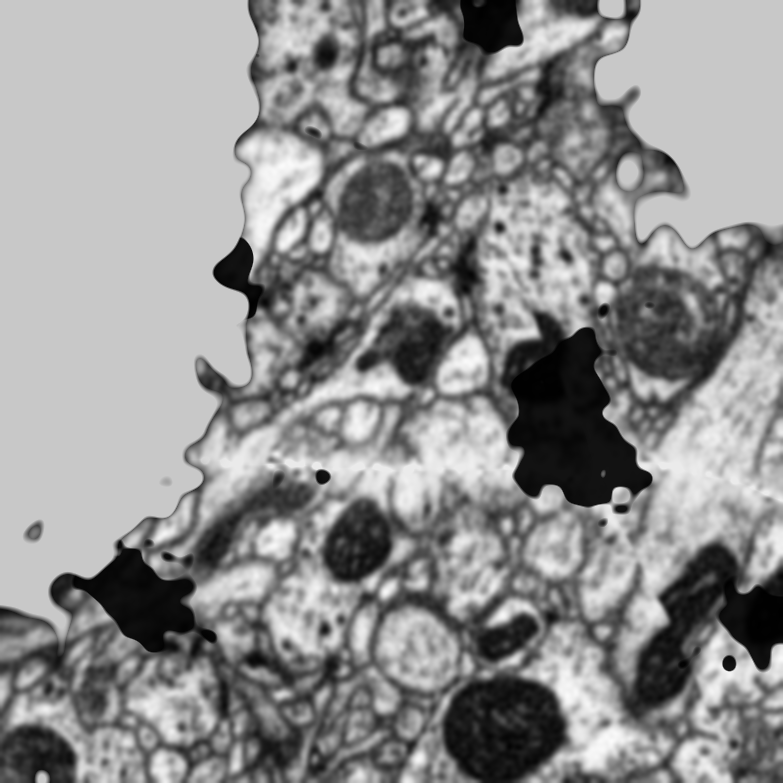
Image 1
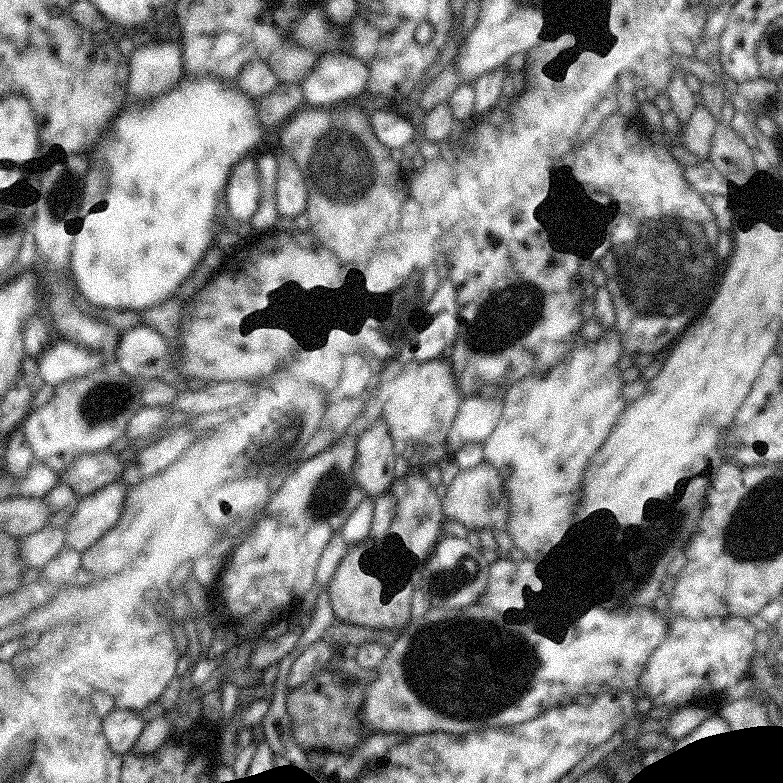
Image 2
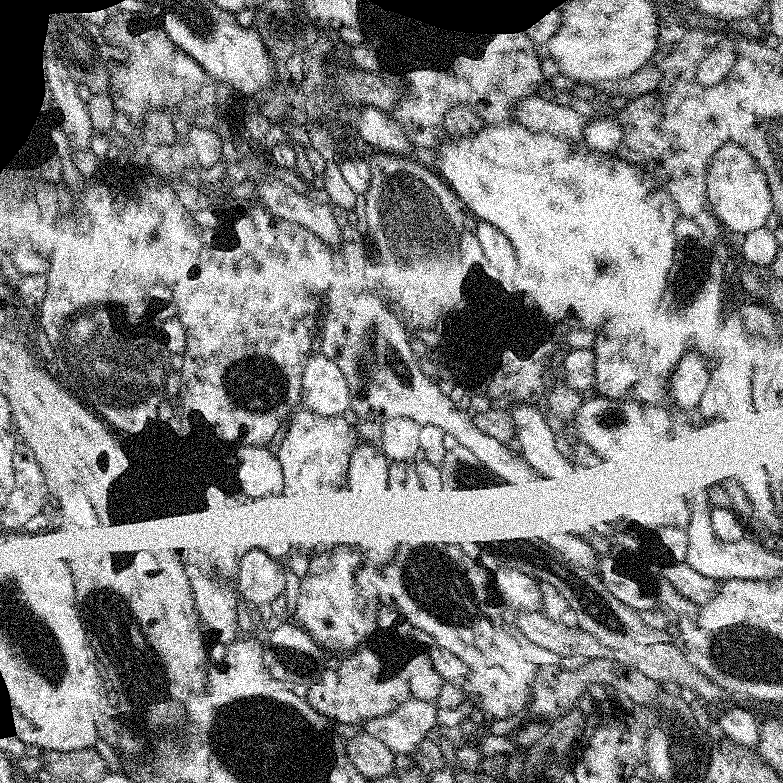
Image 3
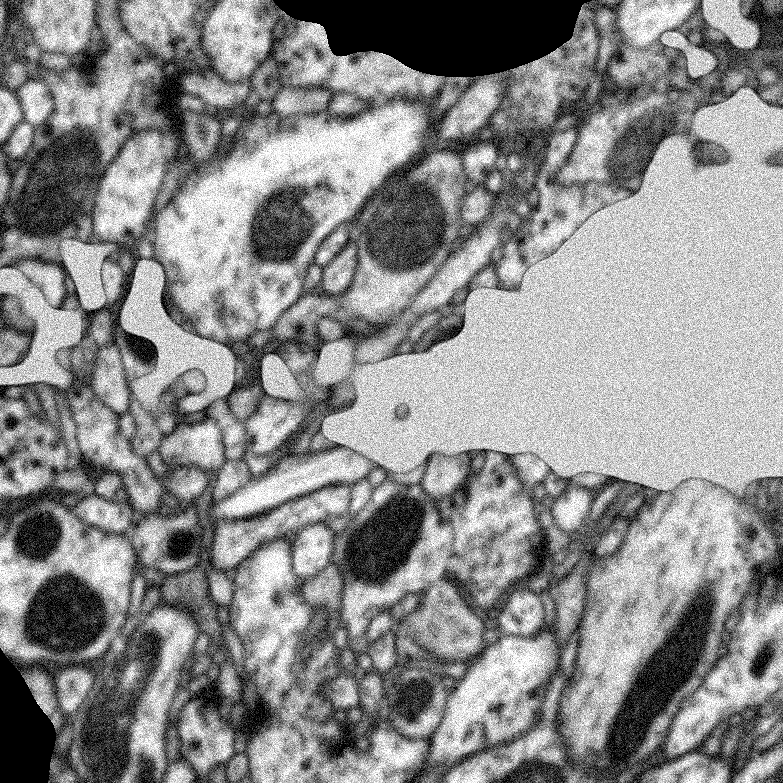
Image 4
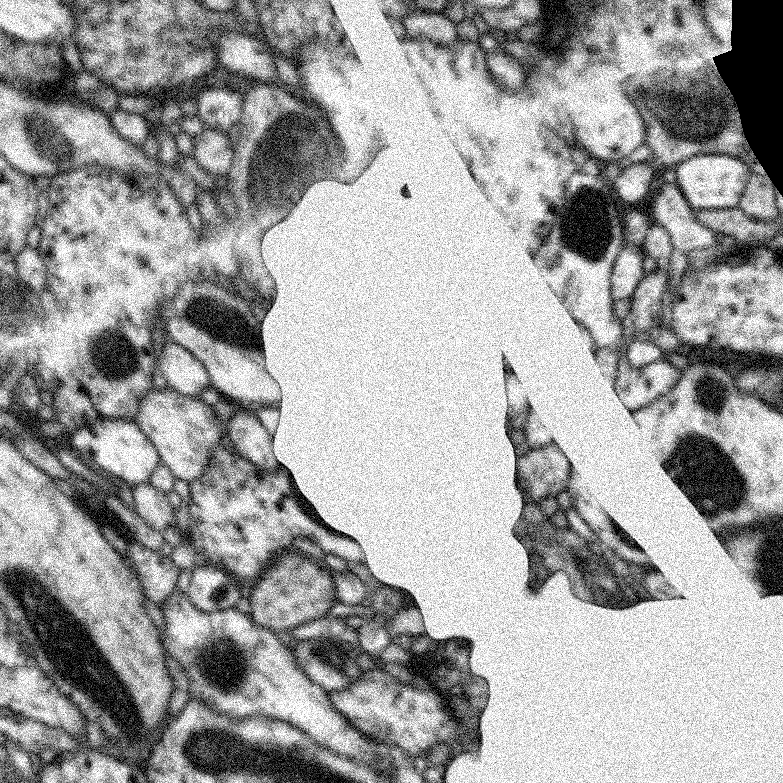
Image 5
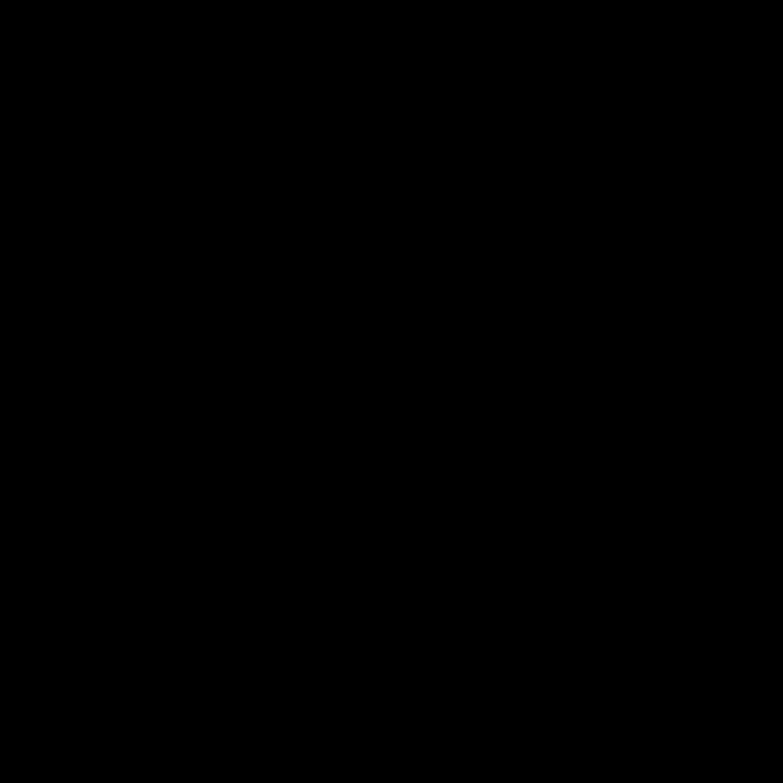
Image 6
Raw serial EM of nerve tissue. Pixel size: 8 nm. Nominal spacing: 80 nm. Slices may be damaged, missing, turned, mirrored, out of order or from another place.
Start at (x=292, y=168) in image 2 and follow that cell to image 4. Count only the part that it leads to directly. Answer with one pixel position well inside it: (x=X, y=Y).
(x=337, y=278)

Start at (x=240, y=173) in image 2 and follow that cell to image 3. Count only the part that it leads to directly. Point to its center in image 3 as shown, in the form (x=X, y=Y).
(x=494, y=248)

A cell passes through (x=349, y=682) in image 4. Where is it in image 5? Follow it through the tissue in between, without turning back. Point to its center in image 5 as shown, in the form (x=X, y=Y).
(x=414, y=621)

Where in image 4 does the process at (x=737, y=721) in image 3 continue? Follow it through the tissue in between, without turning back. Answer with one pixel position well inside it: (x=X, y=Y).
(x=73, y=685)

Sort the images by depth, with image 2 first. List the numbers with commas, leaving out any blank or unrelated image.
2, 1, 3, 5, 4

